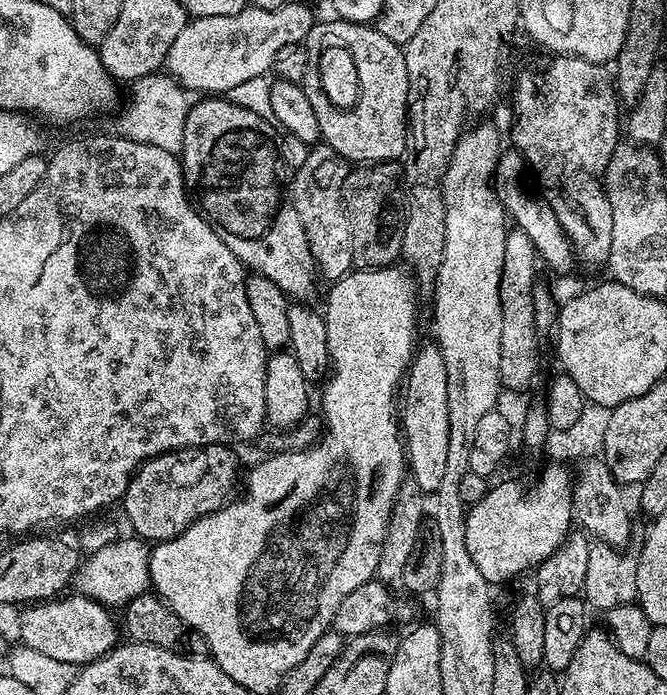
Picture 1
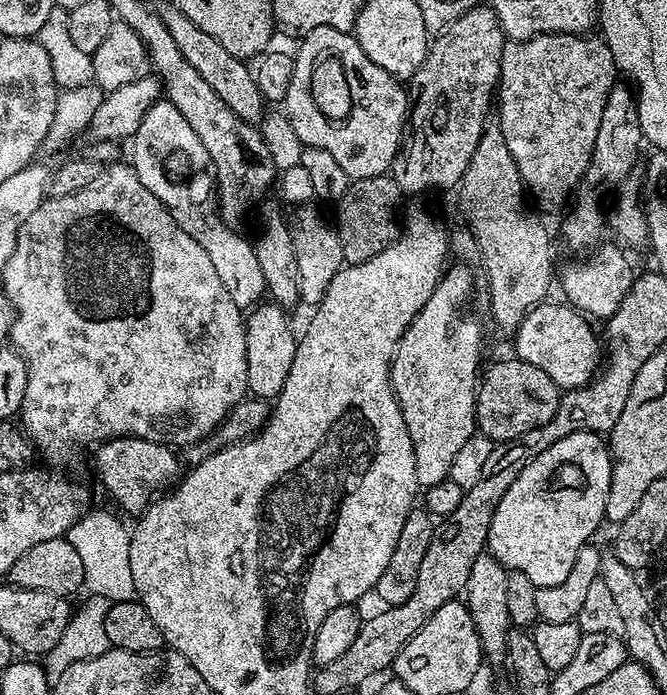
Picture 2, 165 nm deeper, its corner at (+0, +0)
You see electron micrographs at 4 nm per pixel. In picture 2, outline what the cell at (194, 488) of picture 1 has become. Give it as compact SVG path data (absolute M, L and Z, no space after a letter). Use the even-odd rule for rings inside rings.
M115 436L112 440L103 441L95 452L96 472L100 475L105 490L116 499L115 507L121 513L143 514L148 505L157 499L182 472L180 460L172 453L175 451L169 445L143 440L137 436Z

